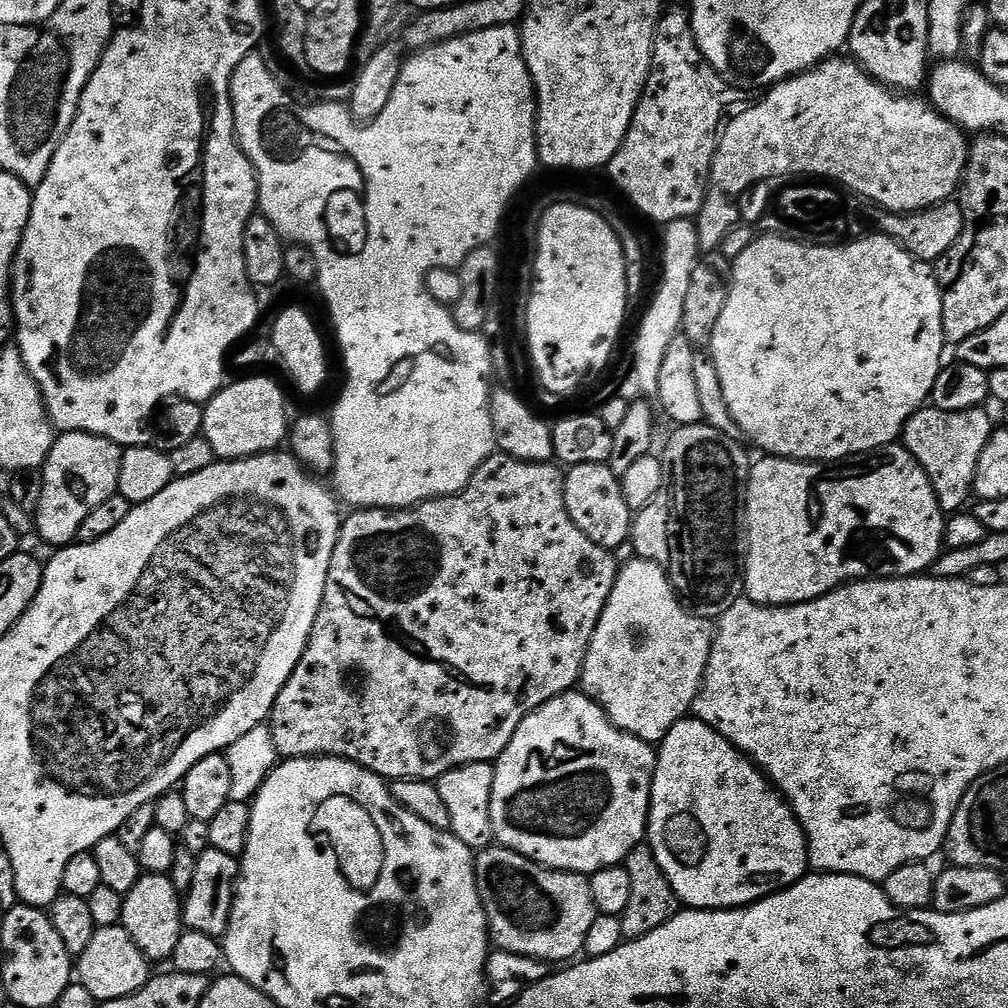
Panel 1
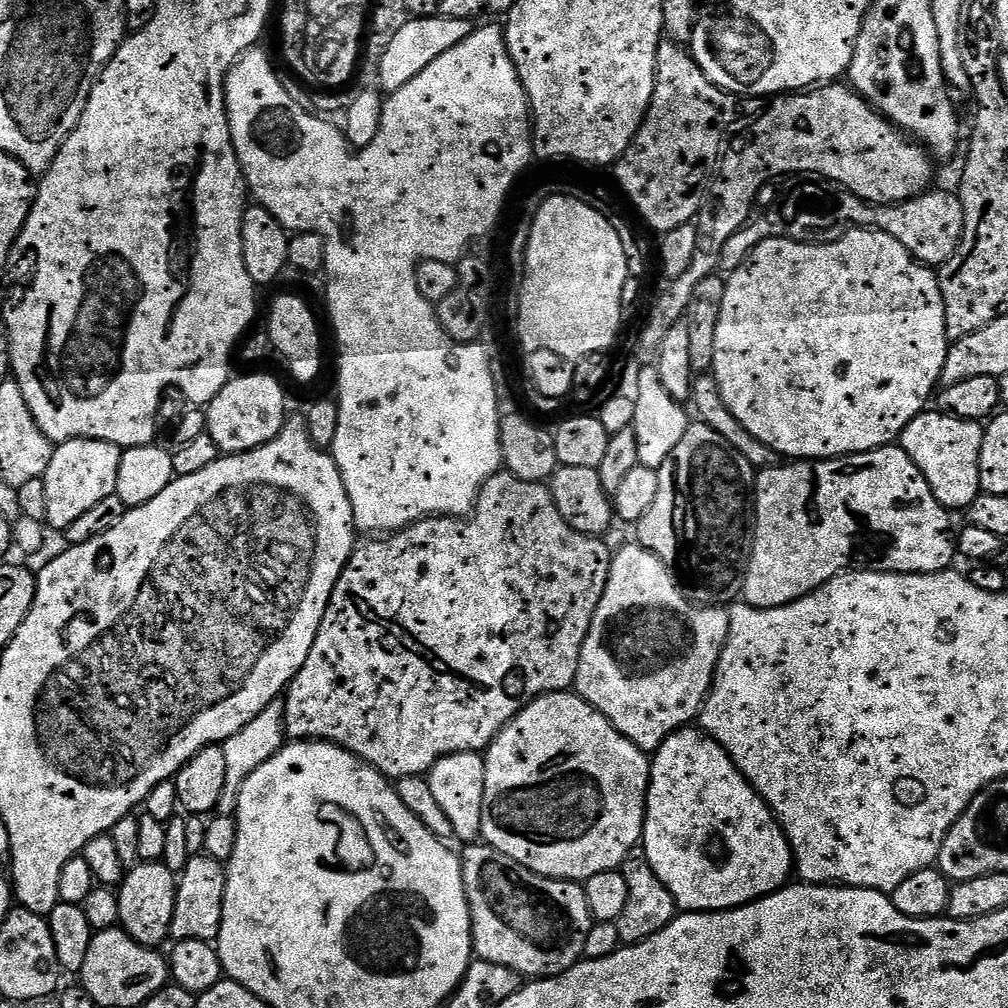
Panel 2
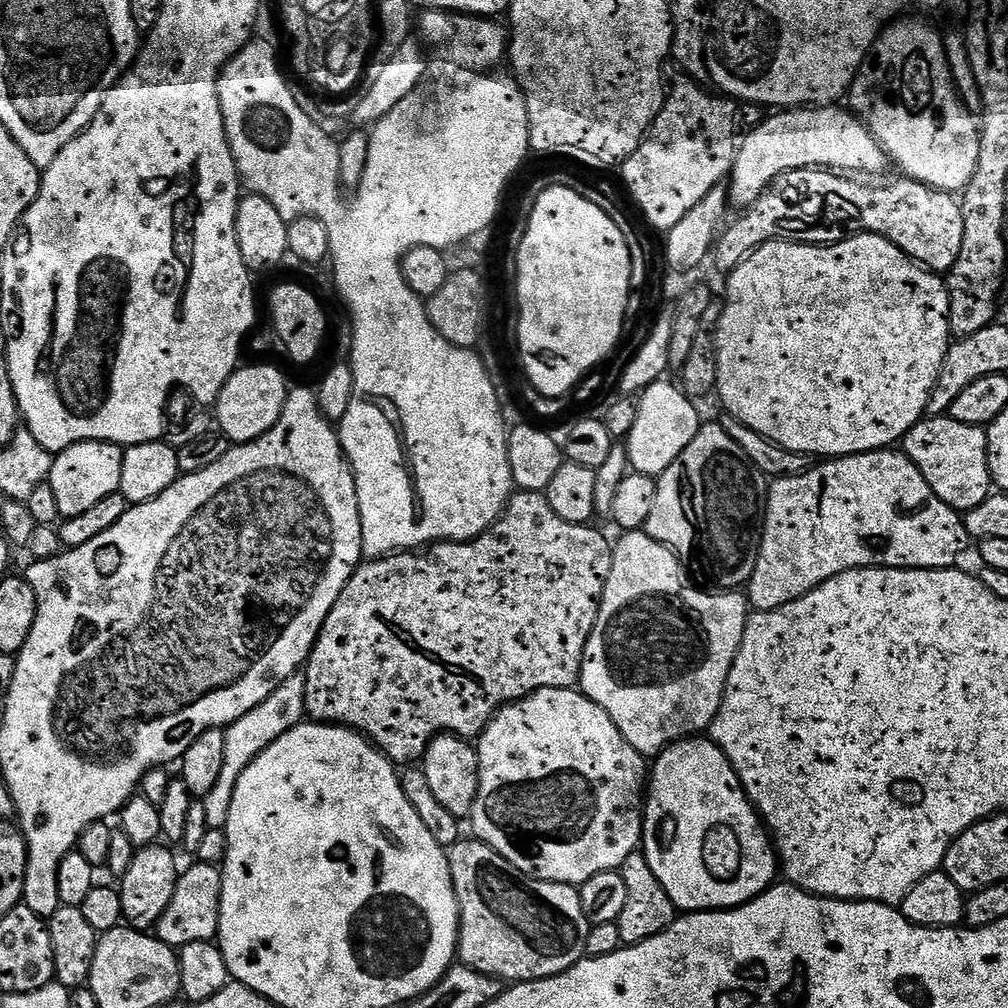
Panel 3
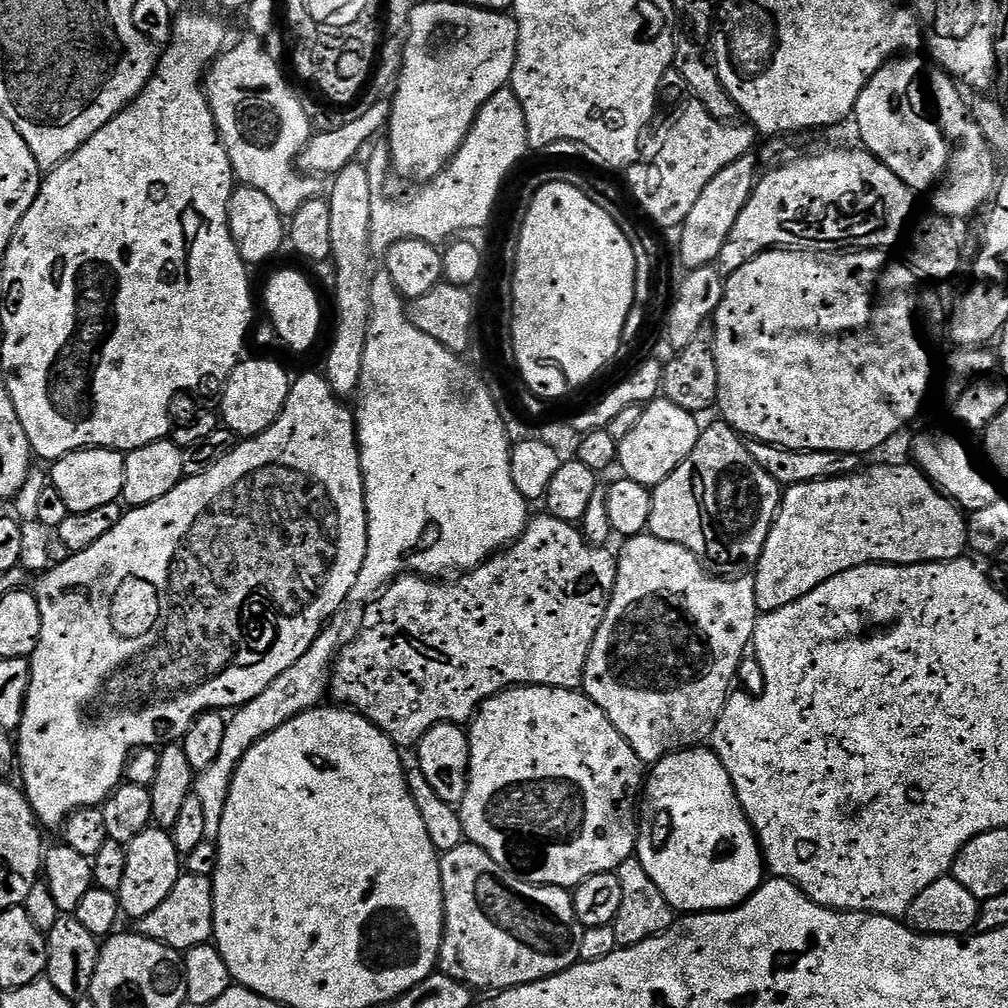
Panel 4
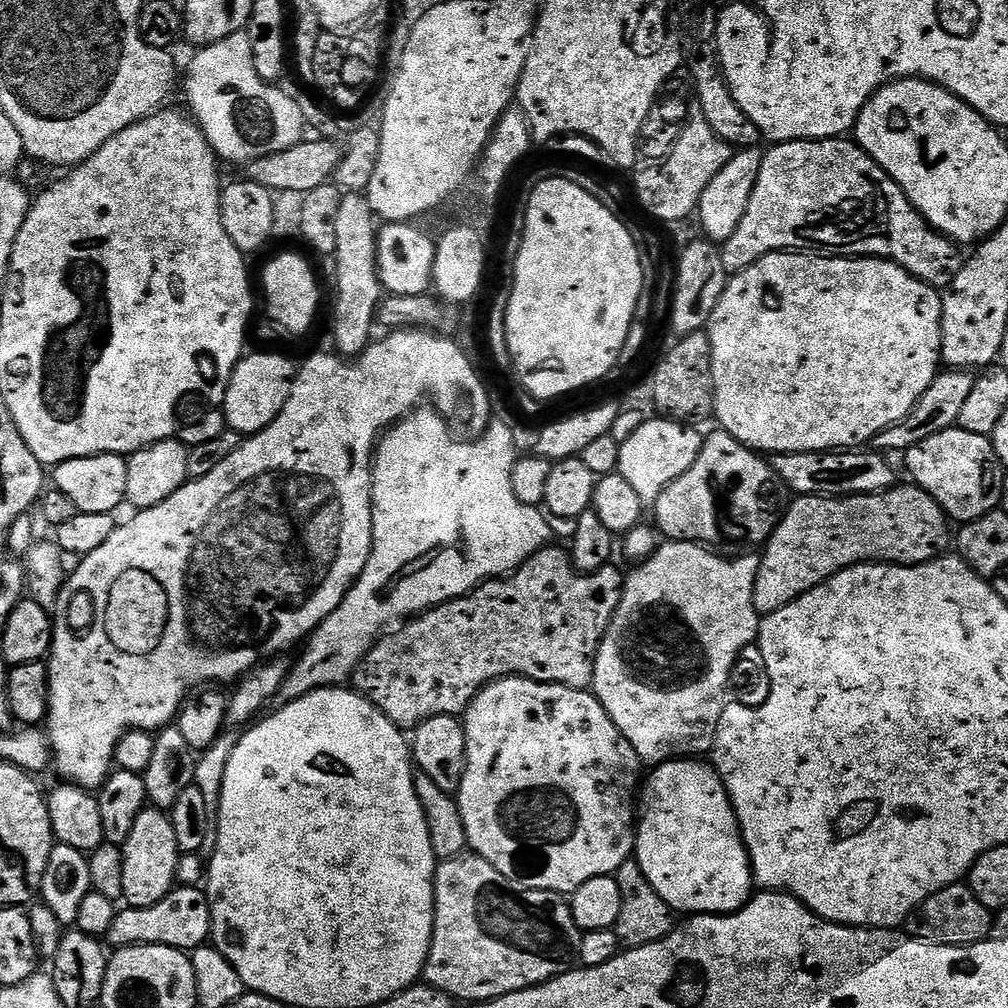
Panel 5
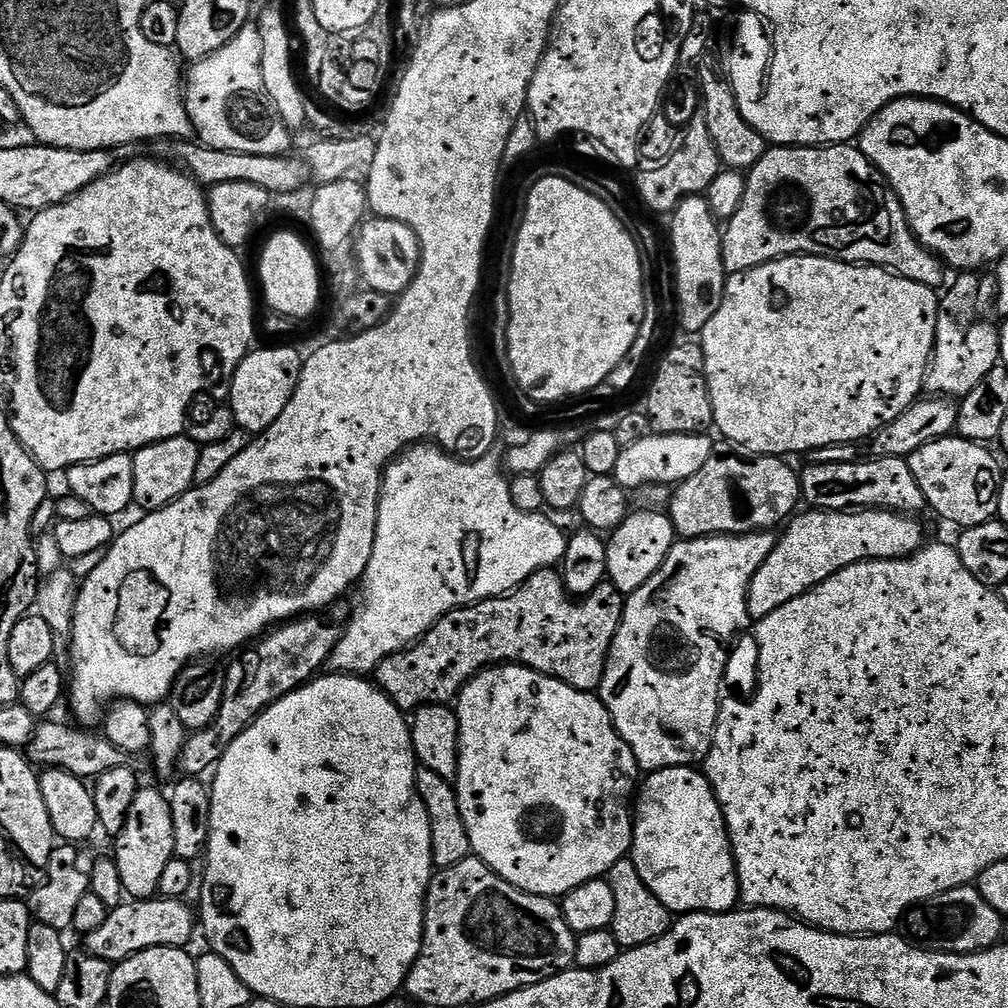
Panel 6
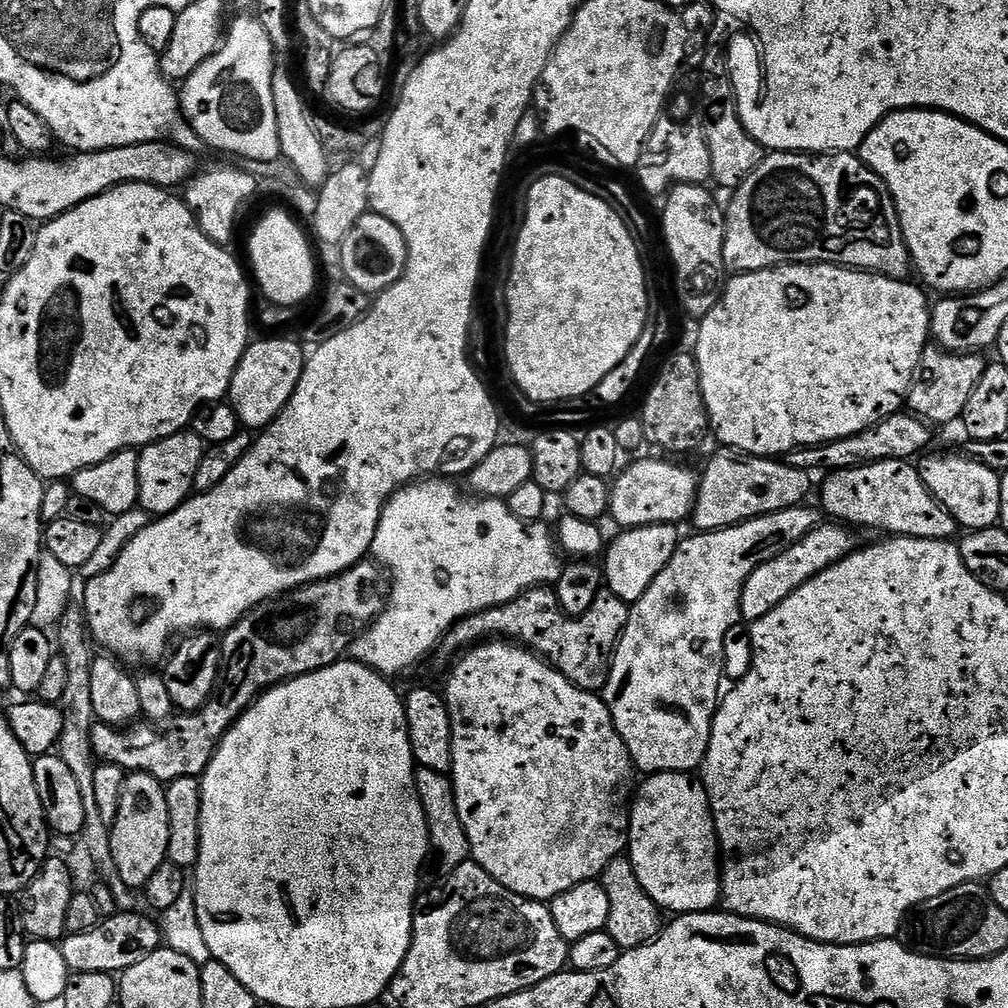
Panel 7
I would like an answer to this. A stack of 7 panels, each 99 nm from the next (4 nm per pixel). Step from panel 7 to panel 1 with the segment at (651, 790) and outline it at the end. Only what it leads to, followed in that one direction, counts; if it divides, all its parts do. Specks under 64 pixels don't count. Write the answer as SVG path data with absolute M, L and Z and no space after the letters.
M695 718L679 720L658 745L656 752L656 769L652 779L652 805L648 808L647 843L652 845L654 858L658 858L658 866L670 878L670 886L674 886L676 897L681 905L692 910L731 910L743 908L763 900L766 896L780 891L781 888L789 888L791 884L797 884L804 879L809 871L808 863L808 839L804 837L802 826L796 821L796 815L792 813L792 807L779 792L770 787L770 781L761 769L757 768L744 753L739 752L730 741L722 738L708 724L703 724Z

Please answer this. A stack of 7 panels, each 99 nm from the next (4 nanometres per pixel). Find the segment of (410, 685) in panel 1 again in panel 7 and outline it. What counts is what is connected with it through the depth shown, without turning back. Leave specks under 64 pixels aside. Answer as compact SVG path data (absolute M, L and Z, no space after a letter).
M548 586L529 588L518 598L497 608L488 608L465 620L458 620L447 636L443 647L459 653L481 642L493 638L503 638L515 642L544 657L552 667L558 669L574 686L584 692L599 693L606 686L608 671L612 668L612 653L624 627L628 625L629 605L609 590L601 591L600 596L586 610L584 616L568 616L560 608L555 591Z

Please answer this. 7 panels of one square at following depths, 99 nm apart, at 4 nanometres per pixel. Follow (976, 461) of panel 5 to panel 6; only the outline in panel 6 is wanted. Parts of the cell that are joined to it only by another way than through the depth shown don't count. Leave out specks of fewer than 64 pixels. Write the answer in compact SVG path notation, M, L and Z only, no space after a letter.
M955 434L944 436L941 440L930 442L914 454L906 457L910 466L910 474L914 474L914 482L922 486L924 503L929 509L933 508L944 520L957 524L957 529L973 528L993 519L1000 511L1000 464L992 457L991 447L983 444L976 444L972 440L964 440Z

